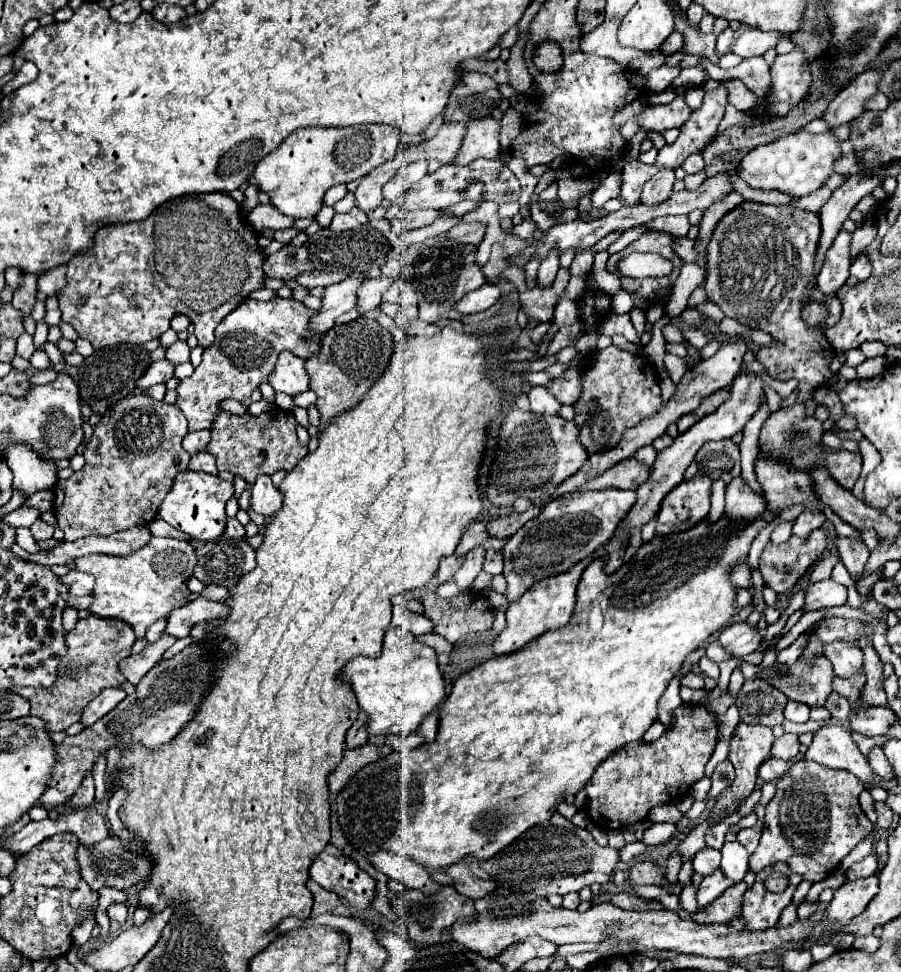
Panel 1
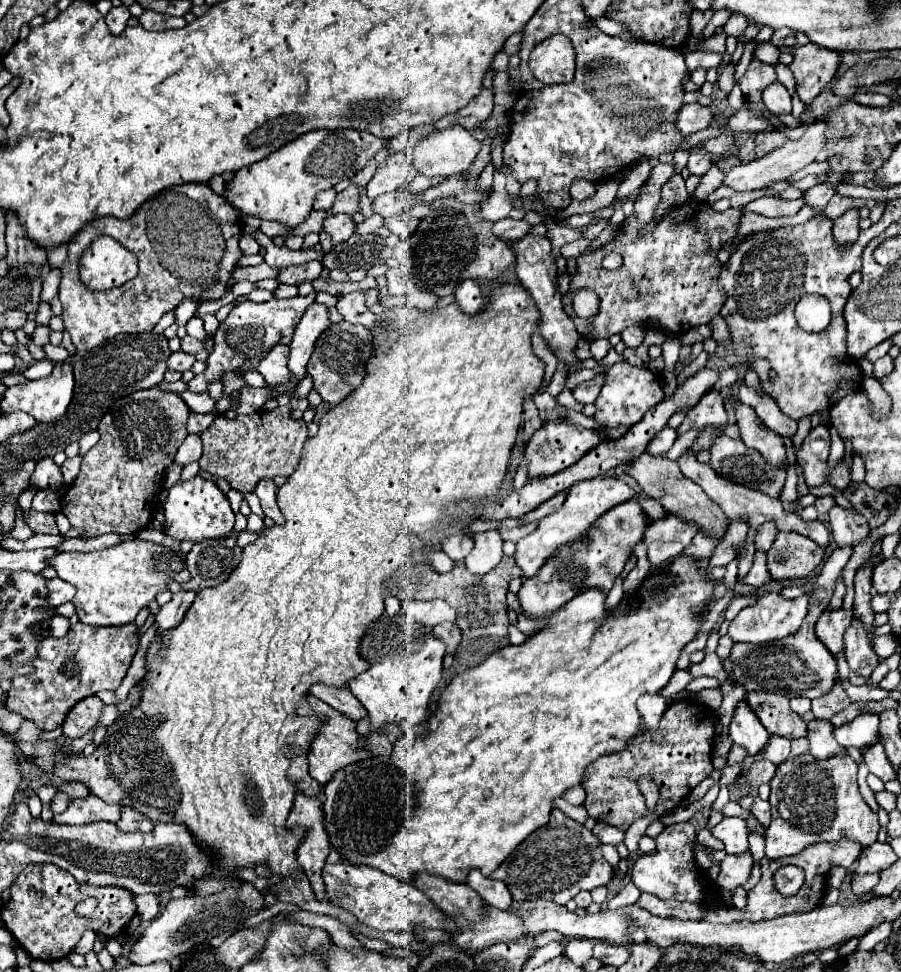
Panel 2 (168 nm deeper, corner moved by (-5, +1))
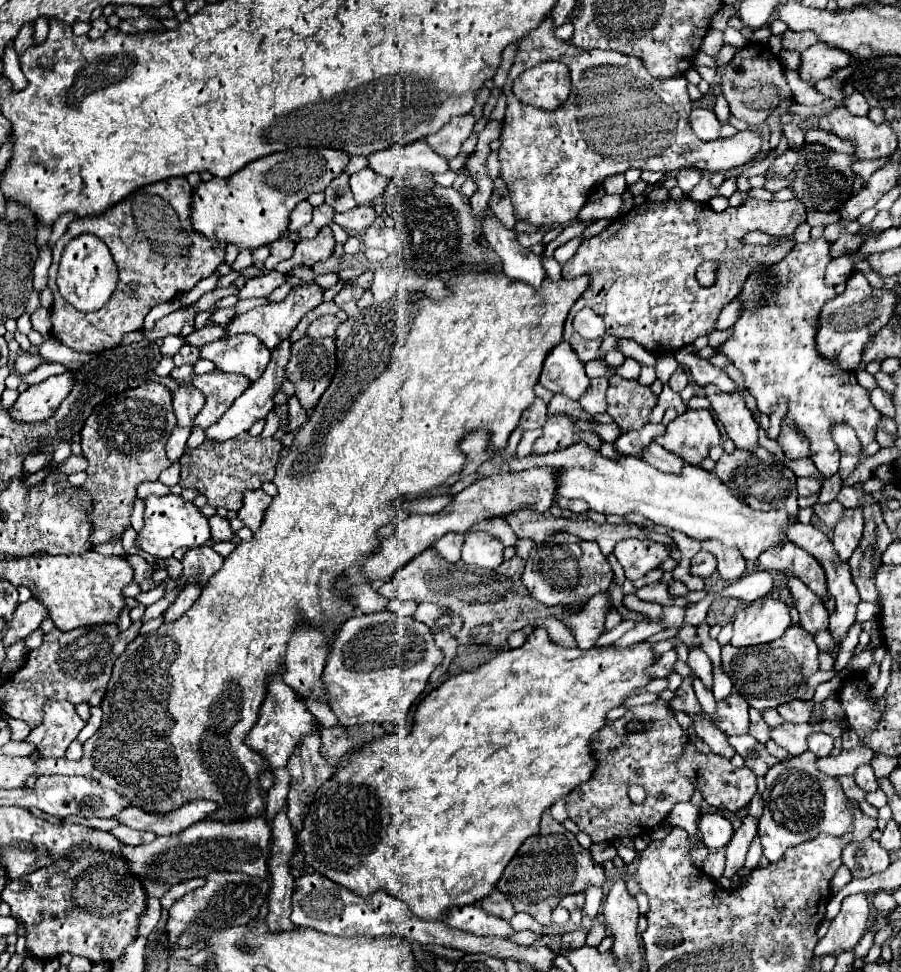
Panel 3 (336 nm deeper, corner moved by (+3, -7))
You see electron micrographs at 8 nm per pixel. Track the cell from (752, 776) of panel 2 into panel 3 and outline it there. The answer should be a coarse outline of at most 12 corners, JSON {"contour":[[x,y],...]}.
{"contour":[[693,720],[685,730],[677,770],[707,806],[739,812],[757,792],[757,776],[719,754],[695,748]]}

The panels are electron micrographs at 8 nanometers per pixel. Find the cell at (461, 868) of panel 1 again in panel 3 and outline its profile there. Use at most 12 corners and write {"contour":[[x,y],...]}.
{"contour":[[495,890],[479,904],[495,918],[511,920],[513,906],[505,894]]}

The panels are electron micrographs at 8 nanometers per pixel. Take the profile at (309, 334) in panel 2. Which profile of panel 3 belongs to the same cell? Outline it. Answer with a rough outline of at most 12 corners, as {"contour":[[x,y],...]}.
{"contour":[[291,340],[271,350],[265,374],[229,406],[205,440],[247,432],[273,408]]}

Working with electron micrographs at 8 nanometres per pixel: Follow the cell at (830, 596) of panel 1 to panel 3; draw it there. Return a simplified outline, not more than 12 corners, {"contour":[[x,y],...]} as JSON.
{"contour":[[765,598],[735,612],[733,646],[777,640],[789,608]]}

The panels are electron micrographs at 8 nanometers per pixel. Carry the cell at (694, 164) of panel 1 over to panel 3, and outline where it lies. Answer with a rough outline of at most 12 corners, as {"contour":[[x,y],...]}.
{"contour":[[685,168],[677,172],[677,184],[685,194],[699,184],[701,172]]}

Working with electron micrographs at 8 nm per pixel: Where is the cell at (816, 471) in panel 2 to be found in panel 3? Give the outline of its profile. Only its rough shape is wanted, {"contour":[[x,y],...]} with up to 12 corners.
{"contour":[[789,420],[777,438],[789,458],[809,456],[809,440]]}

